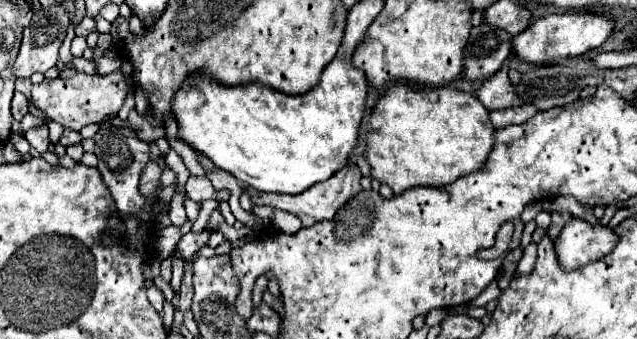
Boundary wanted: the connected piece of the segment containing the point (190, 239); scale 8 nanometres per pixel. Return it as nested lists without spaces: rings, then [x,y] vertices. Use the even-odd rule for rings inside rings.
[[[203,230],[199,234],[197,232],[189,232],[189,234],[185,234],[179,240],[179,248],[181,248],[181,252],[183,252],[185,258],[191,258],[201,246],[207,244],[207,240],[209,240],[209,232],[207,230]]]

